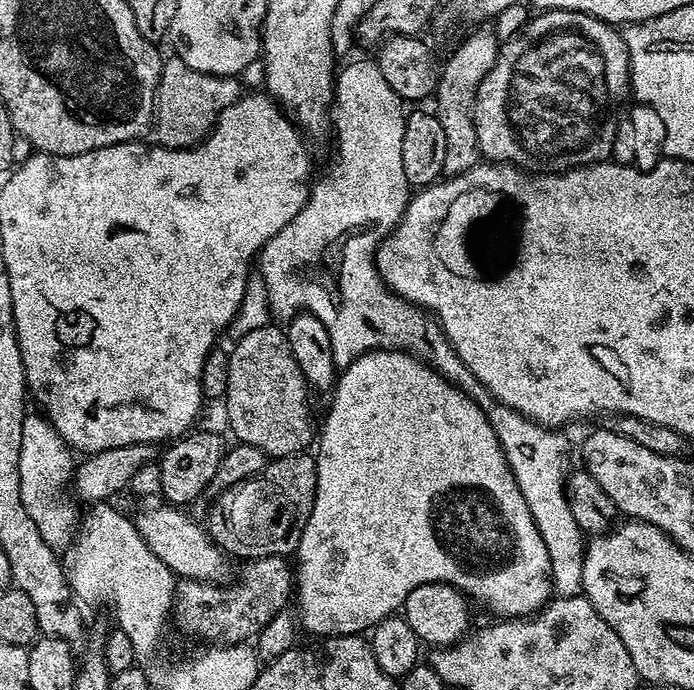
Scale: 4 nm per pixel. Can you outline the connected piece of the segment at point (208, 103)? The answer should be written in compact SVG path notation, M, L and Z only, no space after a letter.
M179 58L165 59L160 66L160 81L152 111L151 131L162 148L194 148L211 132L216 119L242 95L242 84L235 76L215 76L186 66Z

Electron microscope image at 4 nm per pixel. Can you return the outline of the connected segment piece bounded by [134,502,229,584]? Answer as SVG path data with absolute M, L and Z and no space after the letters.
M160 502L157 508L148 508L140 517L137 515L134 523L151 552L171 569L173 575L185 580L201 580L207 584L225 583L229 579L229 561L225 553L213 542L205 525L191 520L184 512L187 511L183 507Z

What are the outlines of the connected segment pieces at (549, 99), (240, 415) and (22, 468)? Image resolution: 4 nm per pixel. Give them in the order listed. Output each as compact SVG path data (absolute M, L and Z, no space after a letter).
M549 8L541 11L529 19L526 27L519 35L511 36L499 45L496 61L490 70L490 74L486 74L478 86L472 117L474 118L474 130L476 131L481 157L488 162L507 162L509 165L526 170L533 169L531 167L534 164L560 164L556 166L583 168L590 164L607 161L612 154L612 142L616 137L617 121L612 120L611 114L606 109L599 108L596 104L620 104L627 96L630 96L628 47L623 35L613 25L585 12L562 10L561 8Z
M265 326L251 330L237 339L228 352L229 381L222 399L224 412L228 415L228 424L232 427L235 439L242 444L258 446L265 457L298 456L314 444L314 424L312 428L312 408L308 405L310 389L294 354L290 350L285 329Z
M25 415L22 422L22 450L18 454L22 506L26 514L34 518L34 526L38 526L38 534L42 534L46 546L55 550L68 550L78 531L78 504L66 491L74 479L74 452L44 415L35 415Z

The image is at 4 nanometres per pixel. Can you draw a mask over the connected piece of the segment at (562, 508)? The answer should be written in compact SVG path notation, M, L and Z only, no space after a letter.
M375 59L369 60L352 60L348 65L339 69L338 75L334 80L334 95L332 97L332 106L330 109L330 124L336 128L336 161L332 164L332 173L325 180L317 179L311 185L308 193L308 201L306 206L302 206L302 210L296 217L291 220L286 226L282 226L282 230L278 230L278 234L274 234L274 238L270 238L270 242L266 242L266 246L260 252L258 257L258 276L263 280L266 288L266 294L269 300L269 310L273 317L276 316L280 322L287 322L296 315L297 312L303 310L312 312L318 318L318 322L322 322L322 326L326 326L326 334L330 334L330 350L334 352L334 362L337 369L343 370L347 368L351 360L355 360L357 356L366 354L378 348L386 348L389 350L399 350L408 352L411 356L421 360L423 364L430 364L435 368L438 375L444 379L452 381L460 391L464 392L476 403L478 407L486 414L486 418L490 422L490 426L494 430L494 434L498 438L498 442L504 451L506 462L510 466L510 470L514 474L514 478L518 482L518 490L522 490L522 498L526 498L526 506L530 508L530 514L534 518L534 522L538 526L538 534L542 536L542 542L546 544L546 550L550 554L550 570L552 571L552 586L556 596L578 596L581 595L584 583L582 582L582 566L584 565L584 549L586 547L585 533L581 532L578 522L574 522L574 514L570 514L570 506L568 505L568 495L564 493L566 483L566 473L569 471L568 465L568 440L559 431L551 428L543 428L540 424L535 424L532 420L527 420L521 412L516 412L513 408L508 408L505 404L500 403L496 397L490 394L490 390L480 387L479 382L474 378L474 374L470 374L470 370L466 366L466 362L462 362L462 358L458 358L458 354L454 350L452 343L446 338L444 329L440 326L440 321L435 315L429 314L425 309L417 308L409 300L404 300L396 295L383 280L380 279L380 273L374 267L374 260L369 253L377 247L378 236L375 236L372 231L379 226L380 220L392 220L391 222L399 221L402 215L402 202L407 201L410 196L408 187L408 179L406 178L406 170L402 170L402 138L406 134L406 115L405 101L400 99L400 96L394 90L390 90L390 82L386 82L386 78L382 78L382 70L376 64Z

